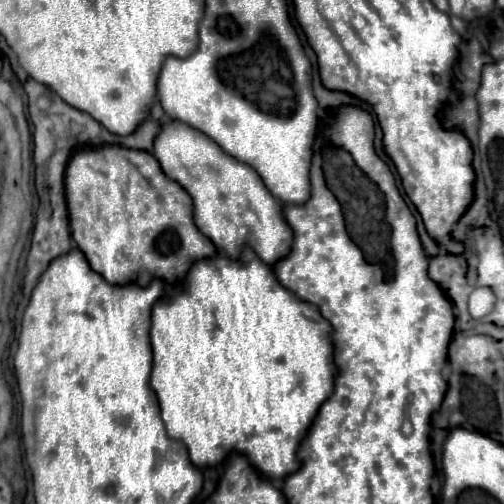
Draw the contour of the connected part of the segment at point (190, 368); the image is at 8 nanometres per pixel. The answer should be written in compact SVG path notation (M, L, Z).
M245 248L239 260L231 260L223 254L217 254L215 258L199 260L191 266L185 286L179 286L173 298L163 298L153 306L153 322L151 322L151 348L153 348L153 372L151 372L151 388L157 394L159 408L161 408L161 420L165 424L167 436L173 440L183 440L183 444L189 450L191 462L199 468L219 466L223 460L229 458L229 454L239 452L249 458L253 468L261 472L269 480L283 480L289 474L297 472L301 468L301 462L297 458L297 450L301 440L307 436L313 418L321 404L331 396L333 384L335 384L335 362L333 362L333 340L331 340L331 324L319 316L319 310L313 304L297 300L297 296L283 288L279 280L273 274L273 268L263 264L251 248Z

